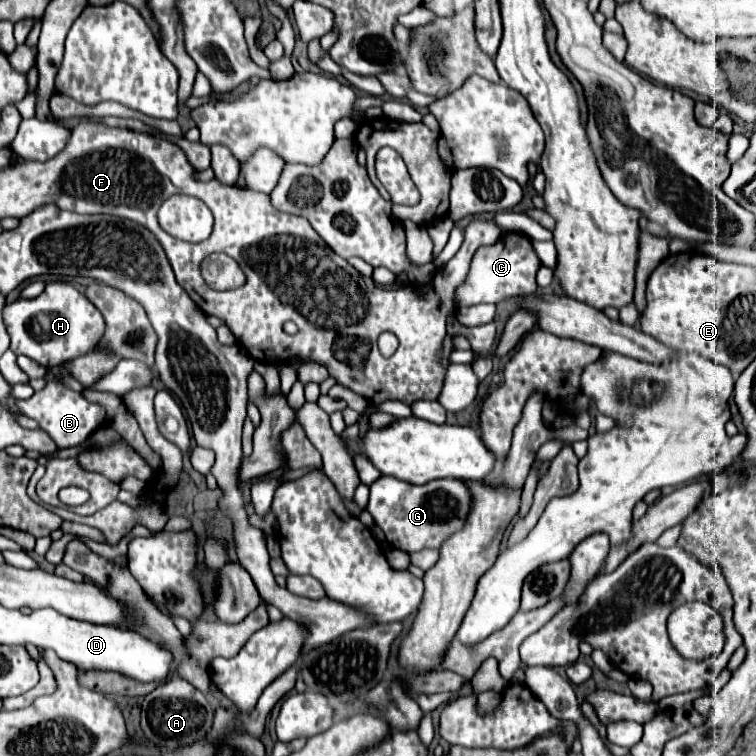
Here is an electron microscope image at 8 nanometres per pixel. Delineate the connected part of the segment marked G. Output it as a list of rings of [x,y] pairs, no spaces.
[[[379,477],[371,485],[367,511],[373,515],[387,541],[405,553],[415,553],[427,547],[439,549],[441,543],[463,527],[471,507],[471,493],[459,479],[435,479],[425,485],[411,485],[393,477]]]

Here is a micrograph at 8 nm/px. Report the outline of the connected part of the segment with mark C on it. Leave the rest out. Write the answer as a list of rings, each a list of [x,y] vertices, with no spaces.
[[[503,233],[497,243],[483,245],[475,251],[467,279],[455,289],[457,309],[471,307],[477,303],[497,303],[505,297],[529,295],[537,291],[535,273],[541,267],[541,261],[531,245],[531,239],[525,233]]]

